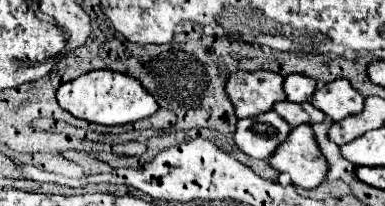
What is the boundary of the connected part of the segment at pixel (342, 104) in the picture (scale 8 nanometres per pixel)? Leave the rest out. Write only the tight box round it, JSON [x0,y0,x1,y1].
[309,78,363,122]

